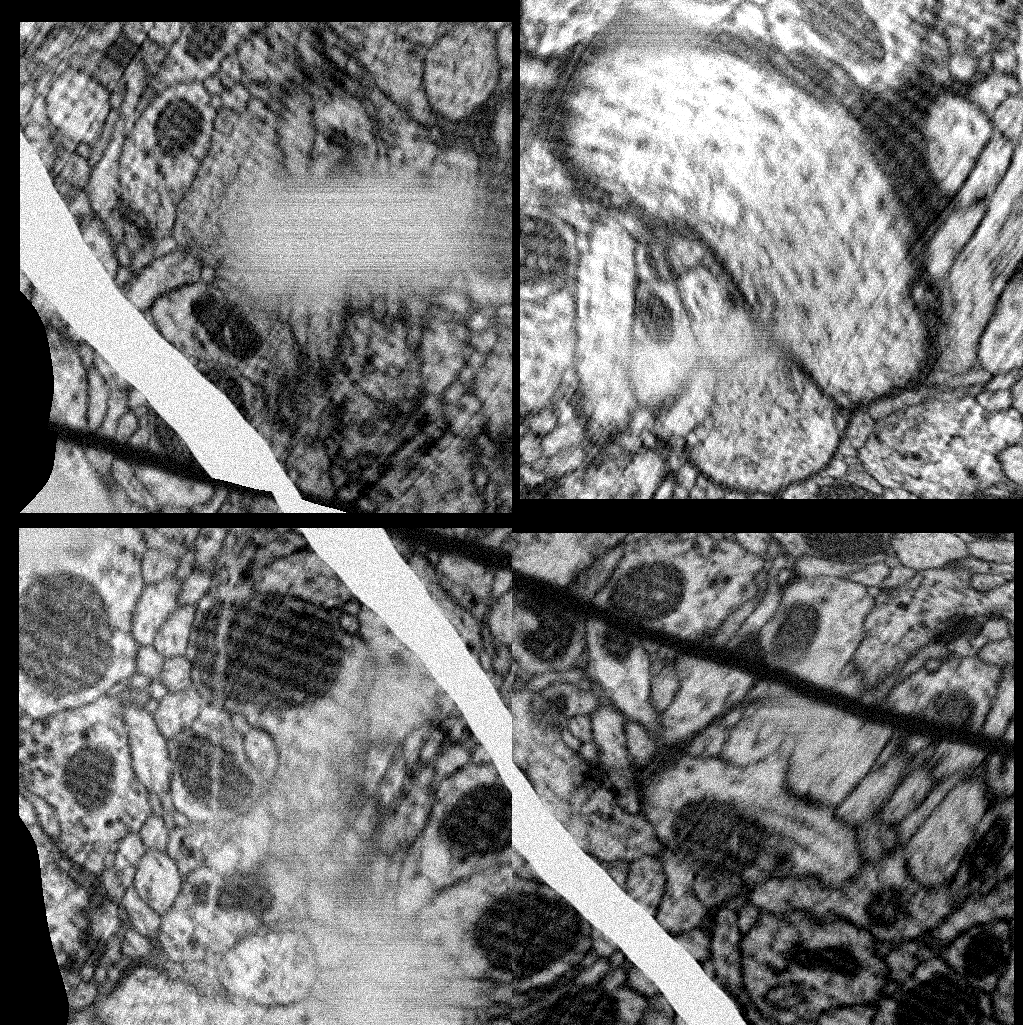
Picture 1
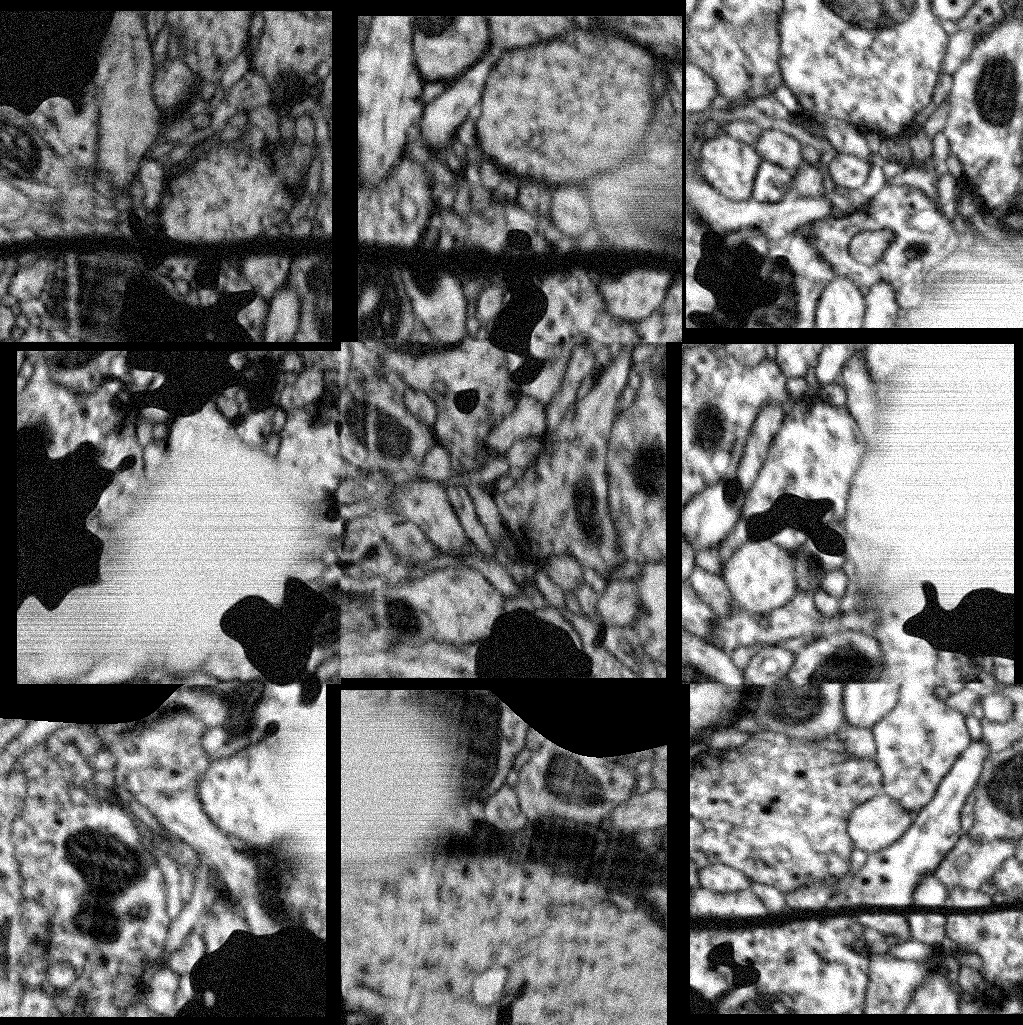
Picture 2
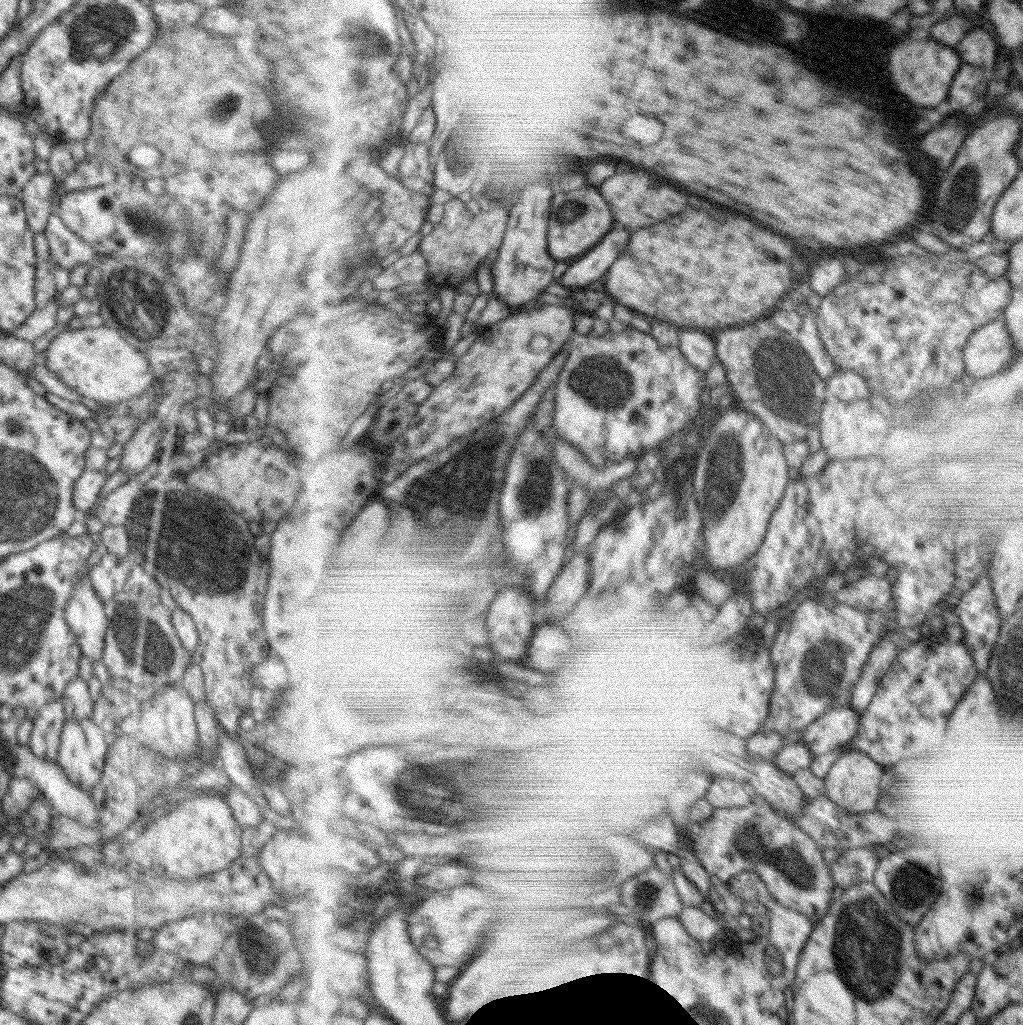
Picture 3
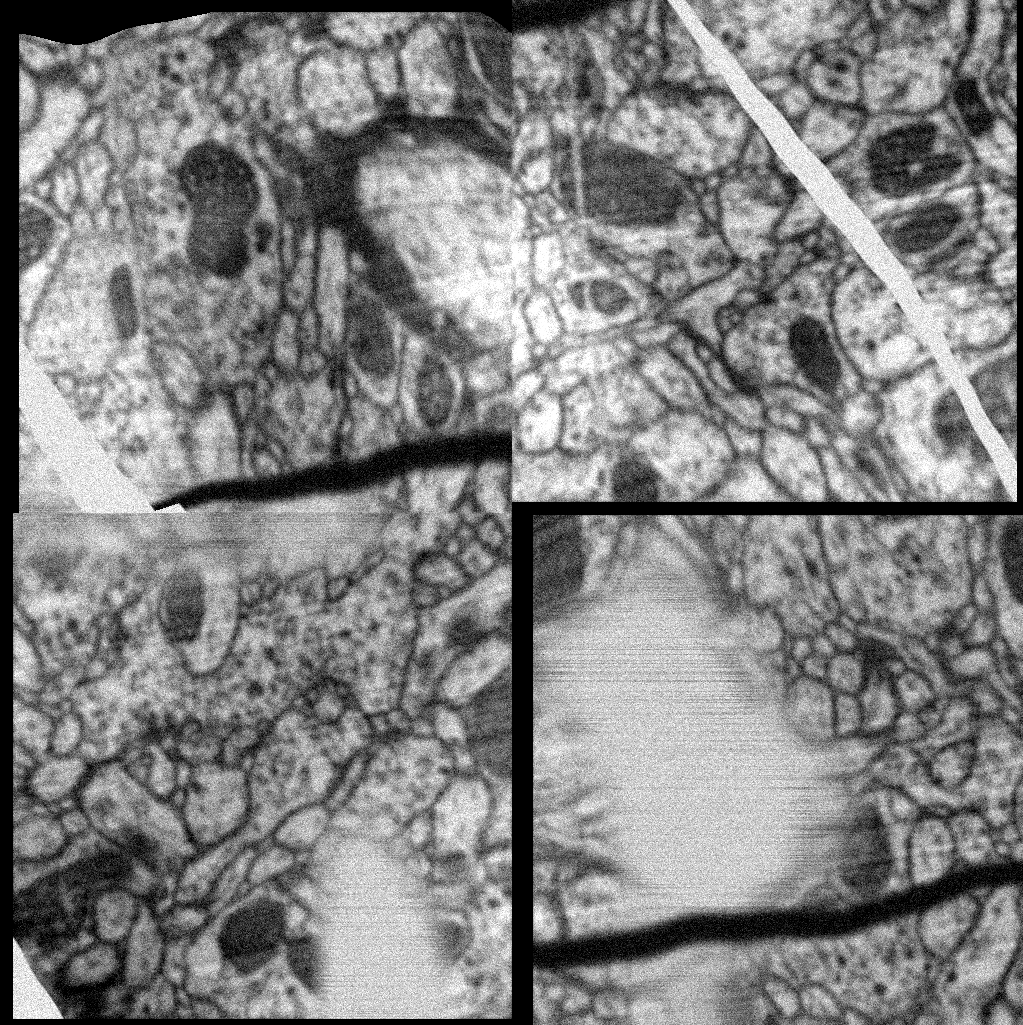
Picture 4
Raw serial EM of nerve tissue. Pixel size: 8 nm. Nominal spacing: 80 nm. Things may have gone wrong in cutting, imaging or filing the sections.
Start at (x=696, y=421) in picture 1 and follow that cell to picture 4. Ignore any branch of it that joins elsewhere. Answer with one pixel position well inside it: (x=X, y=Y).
(x=999, y=146)

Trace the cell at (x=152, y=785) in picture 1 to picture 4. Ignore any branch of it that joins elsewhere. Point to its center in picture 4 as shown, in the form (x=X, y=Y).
(x=543, y=320)

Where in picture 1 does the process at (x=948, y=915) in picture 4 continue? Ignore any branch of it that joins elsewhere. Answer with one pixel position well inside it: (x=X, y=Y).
(x=1022, y=467)

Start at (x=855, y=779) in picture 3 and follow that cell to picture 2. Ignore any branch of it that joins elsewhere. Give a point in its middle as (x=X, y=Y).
(x=761, y=578)

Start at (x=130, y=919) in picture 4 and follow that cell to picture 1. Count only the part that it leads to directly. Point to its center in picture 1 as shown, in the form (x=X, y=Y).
(x=647, y=886)

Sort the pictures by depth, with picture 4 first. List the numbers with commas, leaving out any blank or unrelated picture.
4, 2, 3, 1

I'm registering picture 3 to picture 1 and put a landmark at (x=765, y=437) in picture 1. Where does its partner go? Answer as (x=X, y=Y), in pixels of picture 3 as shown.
(x=697, y=270)

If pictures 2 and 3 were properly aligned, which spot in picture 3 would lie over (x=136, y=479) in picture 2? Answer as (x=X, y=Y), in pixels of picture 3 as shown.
(x=521, y=720)

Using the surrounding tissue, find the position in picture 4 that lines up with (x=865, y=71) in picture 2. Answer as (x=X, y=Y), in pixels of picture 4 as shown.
(x=901, y=571)

